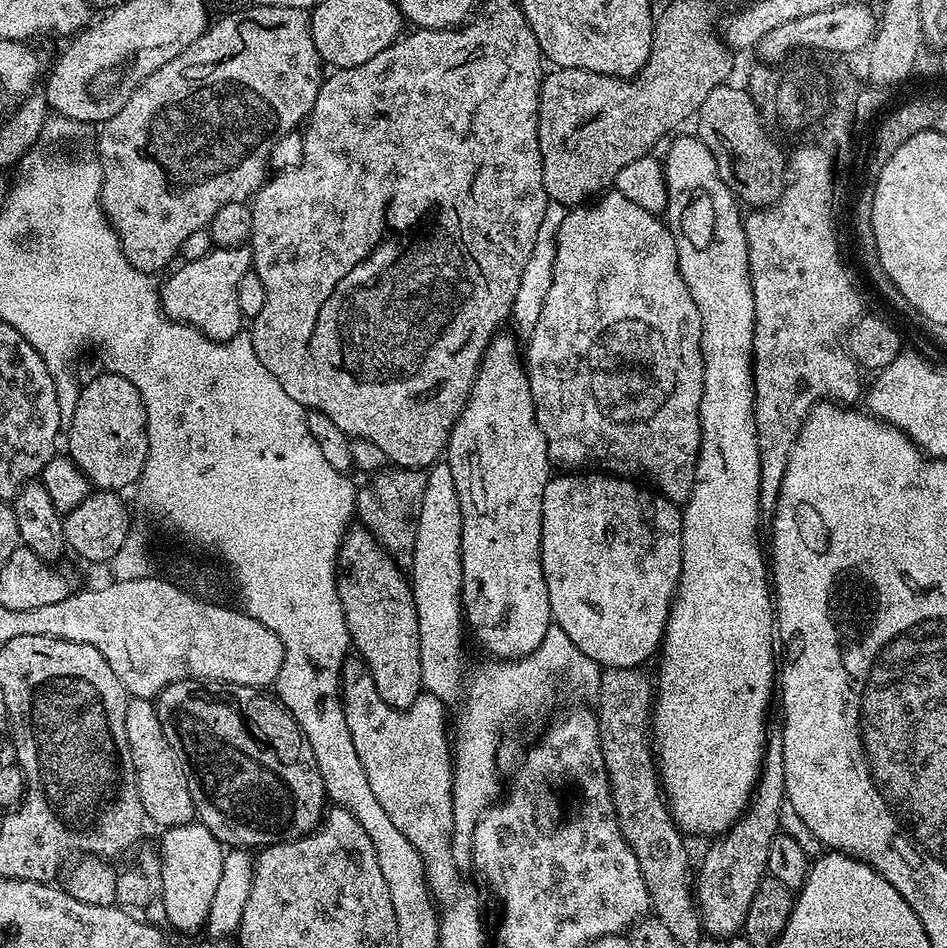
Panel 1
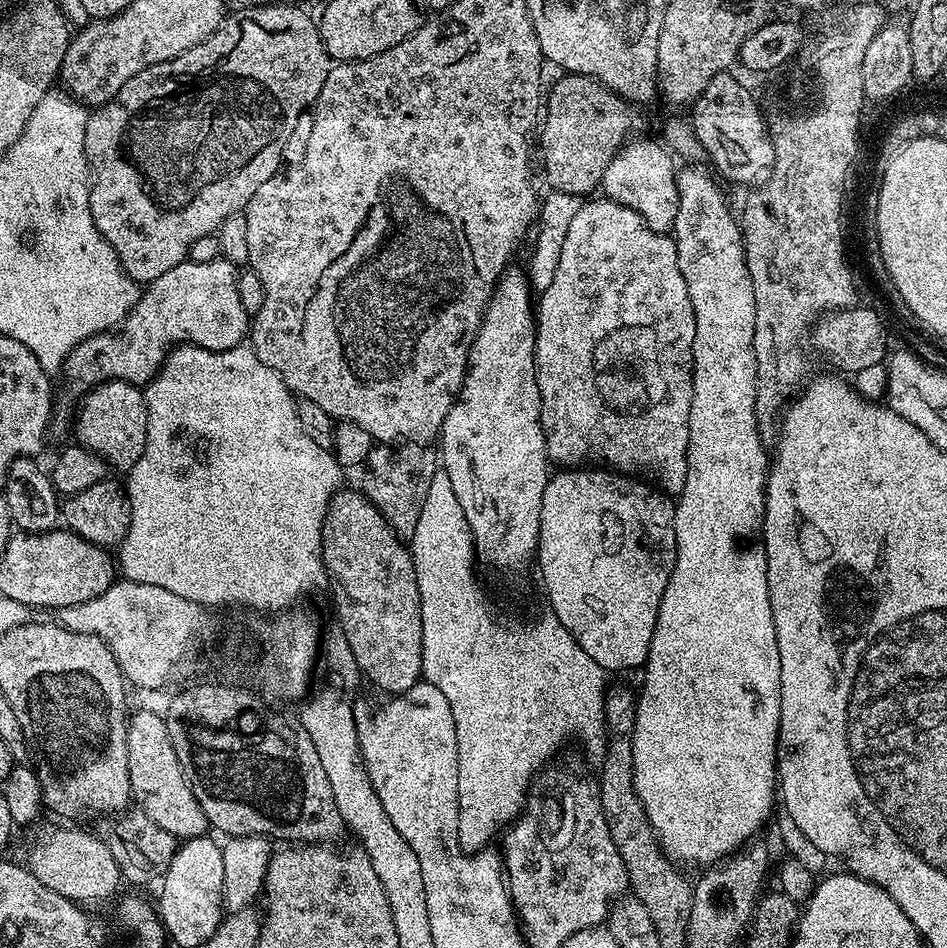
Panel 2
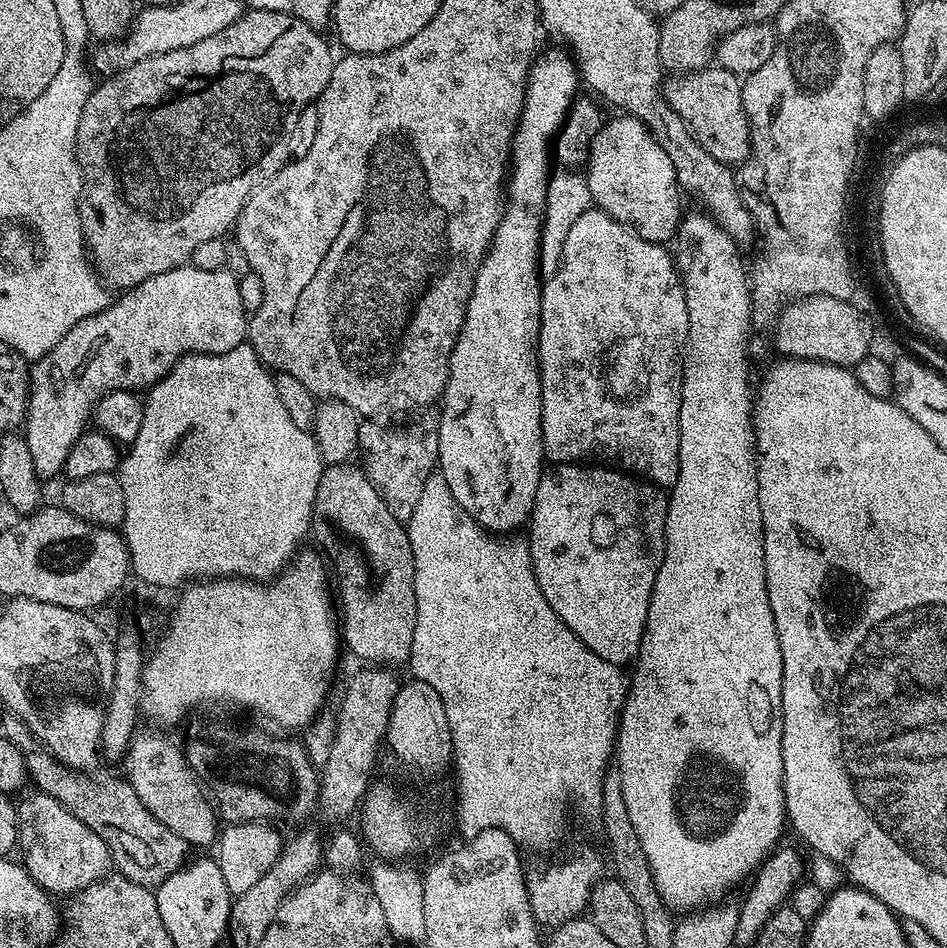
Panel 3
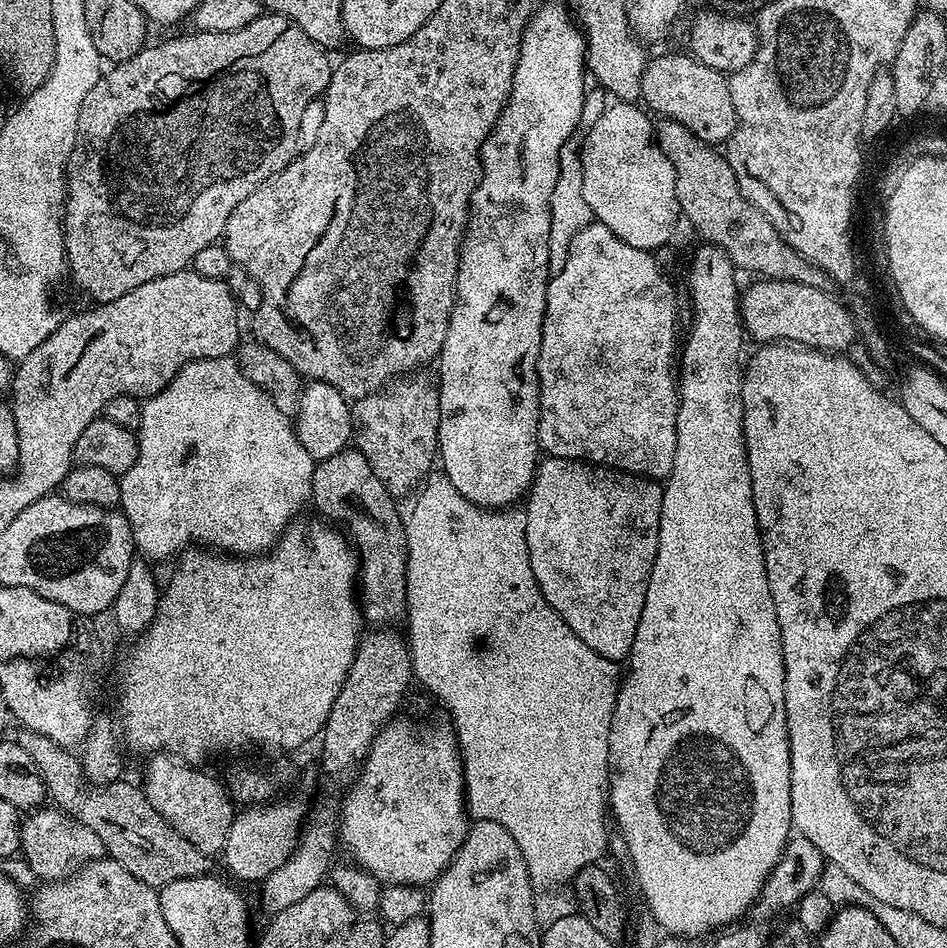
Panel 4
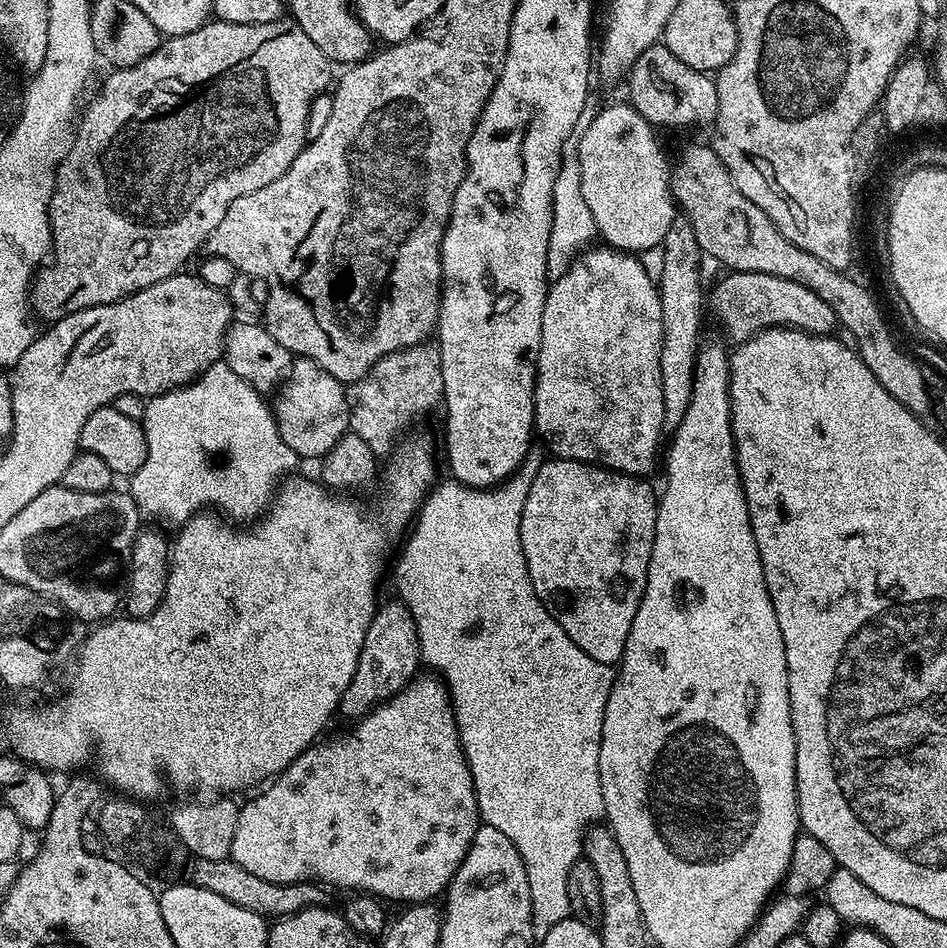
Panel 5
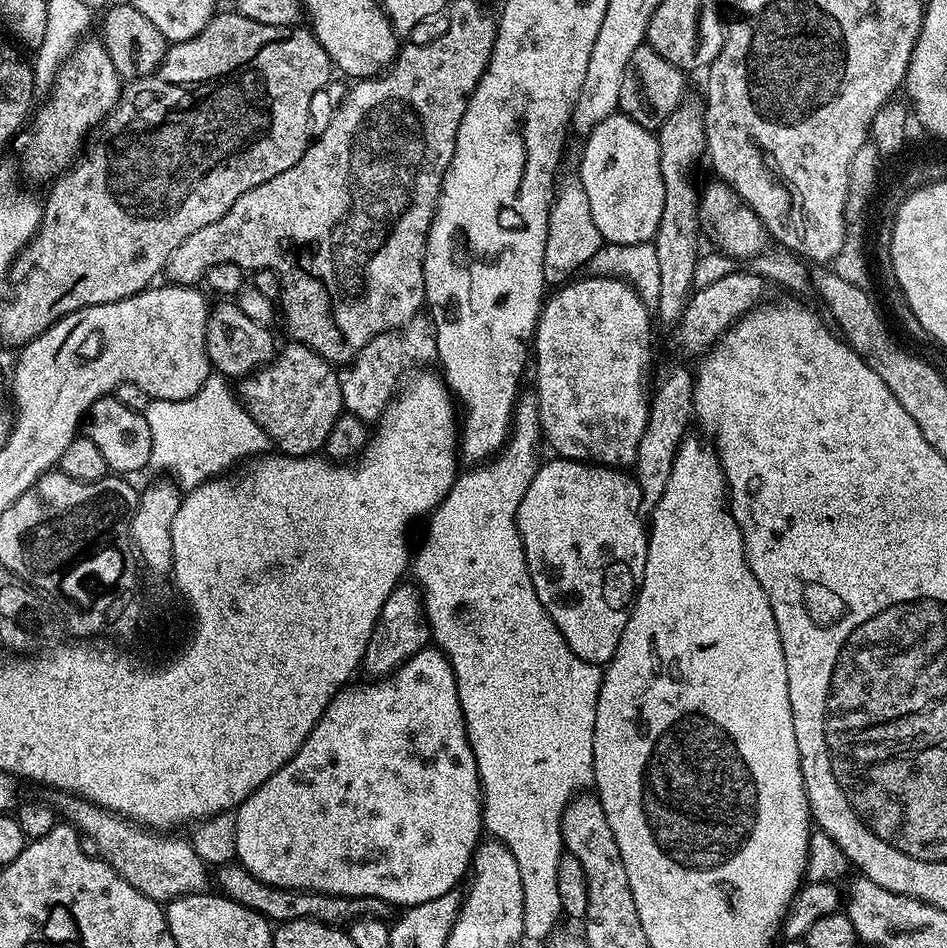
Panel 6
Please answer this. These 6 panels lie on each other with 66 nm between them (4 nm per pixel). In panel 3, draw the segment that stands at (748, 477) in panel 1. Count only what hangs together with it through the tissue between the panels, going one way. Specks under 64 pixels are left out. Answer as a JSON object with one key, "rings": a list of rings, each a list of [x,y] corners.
{"rings":[[[695,210],[683,217],[680,227],[677,228],[674,237],[674,259],[680,274],[680,280],[684,284],[686,294],[686,314],[688,315],[688,333],[684,343],[684,369],[682,370],[682,406],[680,407],[680,417],[678,418],[678,430],[680,431],[680,441],[678,442],[678,478],[672,483],[670,495],[668,496],[668,513],[666,514],[666,546],[664,547],[664,557],[662,566],[658,570],[658,578],[654,578],[652,587],[652,597],[650,598],[650,610],[646,614],[646,626],[644,627],[644,637],[640,643],[640,653],[636,655],[634,667],[630,672],[630,683],[626,688],[624,696],[624,707],[620,709],[620,722],[616,730],[616,746],[614,749],[614,768],[621,780],[622,800],[626,804],[626,812],[629,814],[630,823],[634,828],[634,834],[641,844],[642,854],[645,855],[649,869],[652,871],[653,884],[668,908],[677,910],[699,910],[709,902],[716,902],[720,896],[735,880],[742,876],[749,877],[755,873],[756,869],[764,863],[767,856],[781,843],[780,835],[786,832],[786,813],[784,810],[784,771],[782,770],[782,650],[778,646],[778,630],[774,626],[774,614],[770,610],[770,594],[766,590],[766,562],[764,561],[764,527],[762,526],[762,510],[758,506],[758,478],[756,477],[756,436],[752,432],[752,405],[754,403],[753,385],[748,385],[748,335],[754,332],[752,322],[752,293],[750,291],[750,276],[746,271],[746,260],[740,257],[741,249],[736,241],[718,226],[715,220],[703,210]]]}

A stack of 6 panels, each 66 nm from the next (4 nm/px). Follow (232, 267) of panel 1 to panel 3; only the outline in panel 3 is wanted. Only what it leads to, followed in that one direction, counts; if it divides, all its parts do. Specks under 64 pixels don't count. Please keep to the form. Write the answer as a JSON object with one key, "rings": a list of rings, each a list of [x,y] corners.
{"rings":[[[191,266],[154,274],[138,286],[121,291],[106,310],[80,320],[43,358],[30,368],[28,414],[22,425],[22,435],[30,446],[36,473],[42,478],[60,476],[66,454],[89,427],[96,405],[104,396],[116,391],[139,393],[153,388],[184,356],[192,353],[222,354],[245,343],[250,336],[250,320],[238,294],[238,278],[227,268],[198,270]]]}

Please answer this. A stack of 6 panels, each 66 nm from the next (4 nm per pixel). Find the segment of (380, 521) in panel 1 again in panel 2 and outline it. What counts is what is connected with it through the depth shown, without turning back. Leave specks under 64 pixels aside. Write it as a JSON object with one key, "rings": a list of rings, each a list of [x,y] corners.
{"rings":[[[373,446],[366,461],[368,476],[372,479],[372,485],[366,488],[366,495],[380,509],[380,513],[388,520],[388,525],[401,538],[410,538],[414,534],[415,524],[422,511],[422,502],[430,490],[434,465],[420,452],[423,451]]]}

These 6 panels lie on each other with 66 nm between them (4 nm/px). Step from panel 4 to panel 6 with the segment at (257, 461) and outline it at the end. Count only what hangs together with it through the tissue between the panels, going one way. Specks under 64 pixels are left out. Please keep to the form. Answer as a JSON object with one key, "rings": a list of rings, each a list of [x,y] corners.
{"rings":[[[213,374],[206,378],[202,390],[190,398],[181,400],[153,400],[145,409],[144,417],[146,426],[150,426],[150,438],[152,439],[152,459],[153,465],[157,464],[164,472],[169,472],[171,479],[175,481],[181,489],[191,490],[197,488],[205,480],[220,478],[225,475],[228,464],[236,464],[247,452],[264,454],[269,451],[270,441],[268,436],[254,422],[254,418],[245,410],[240,403],[240,397],[230,385],[229,377]]]}

